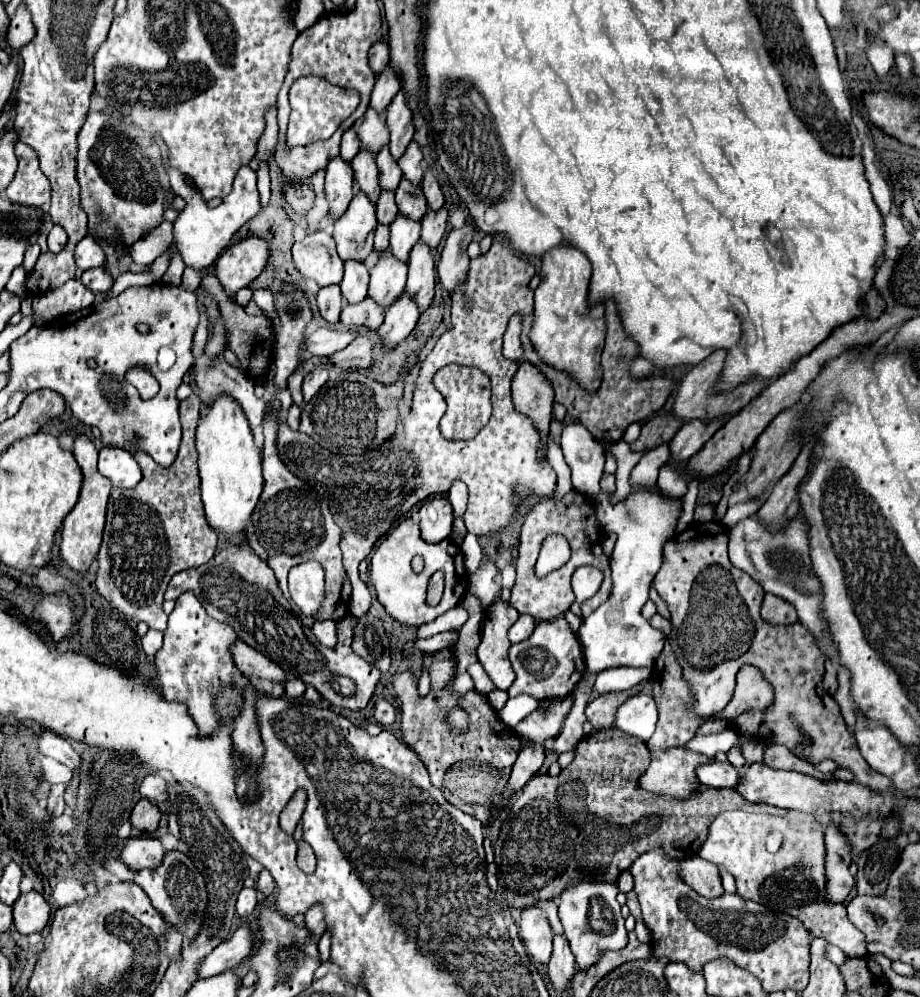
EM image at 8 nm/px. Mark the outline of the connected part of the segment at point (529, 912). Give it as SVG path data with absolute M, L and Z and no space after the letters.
M540 906L522 908L520 914L520 936L528 954L536 960L546 964L552 954L552 930L548 924L546 914Z

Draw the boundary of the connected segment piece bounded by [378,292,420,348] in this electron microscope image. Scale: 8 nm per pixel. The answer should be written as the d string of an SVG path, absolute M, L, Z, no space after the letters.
M402 292L400 298L396 298L392 306L388 306L384 314L384 322L378 328L378 336L382 344L388 348L400 344L416 326L418 316L420 316L420 310L416 302L412 302L412 298L406 298L406 292Z

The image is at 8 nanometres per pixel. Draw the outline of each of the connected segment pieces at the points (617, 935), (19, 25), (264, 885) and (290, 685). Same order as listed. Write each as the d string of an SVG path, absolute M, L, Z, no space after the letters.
M588 878L570 882L566 890L560 894L558 914L564 926L564 936L570 942L570 948L576 956L576 964L580 970L592 966L604 950L620 950L628 942L616 894L618 894L616 884L588 880Z
M20 4L16 10L16 16L12 18L10 28L8 28L8 44L10 44L12 52L18 52L18 48L28 44L32 38L34 38L34 24L30 20L28 10Z
M262 870L262 872L260 872L260 876L258 876L258 880L256 880L256 888L258 888L264 896L272 896L276 884L274 884L274 878L270 876L268 870Z
M290 678L284 686L286 686L286 698L298 698L306 690L306 684L300 678Z

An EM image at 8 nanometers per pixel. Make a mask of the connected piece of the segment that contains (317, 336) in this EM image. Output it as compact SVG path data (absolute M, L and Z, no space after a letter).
M318 328L312 336L306 338L306 350L320 356L328 358L338 350L344 350L352 342L352 338L358 336L358 330L336 330L336 328Z

